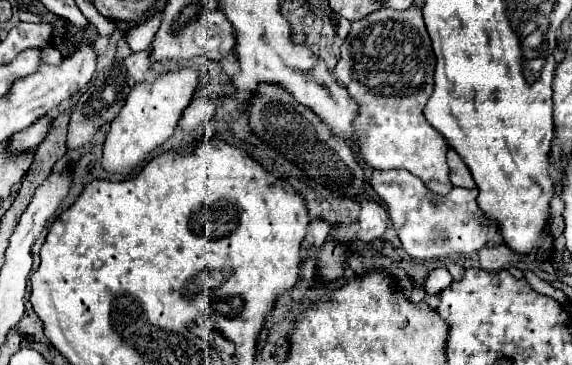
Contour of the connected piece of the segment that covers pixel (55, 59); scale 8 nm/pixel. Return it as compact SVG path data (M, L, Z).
M48 46L41 49L41 59L45 63L49 63L51 65L59 65L61 63L63 57L57 49L53 49L53 47Z

